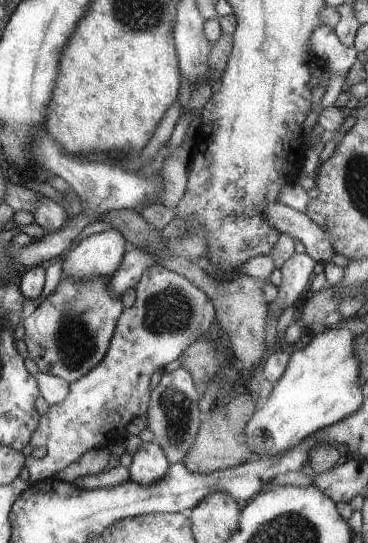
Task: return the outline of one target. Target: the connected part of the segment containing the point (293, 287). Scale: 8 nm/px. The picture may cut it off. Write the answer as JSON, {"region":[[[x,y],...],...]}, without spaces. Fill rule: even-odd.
{"region":[[[296,252],[282,265],[280,271],[283,282],[278,287],[276,300],[268,304],[268,316],[279,318],[284,309],[294,307],[294,303],[302,297],[304,289],[308,287],[310,275],[316,264],[309,255]]]}

